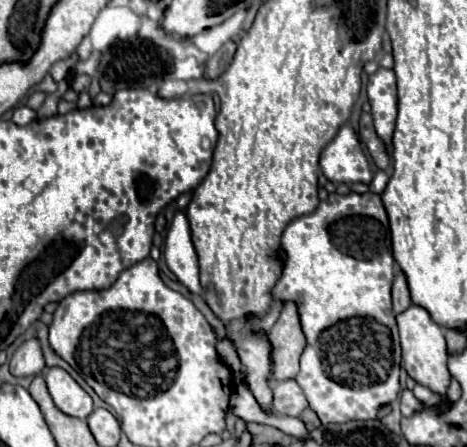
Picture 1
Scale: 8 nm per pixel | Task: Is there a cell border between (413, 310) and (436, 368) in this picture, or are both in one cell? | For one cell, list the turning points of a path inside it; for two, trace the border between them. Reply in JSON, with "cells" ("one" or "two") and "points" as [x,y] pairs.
{"cells":"one","points":[[408,321]]}

